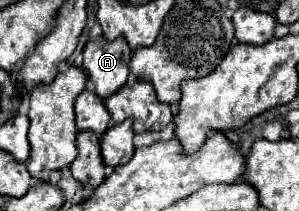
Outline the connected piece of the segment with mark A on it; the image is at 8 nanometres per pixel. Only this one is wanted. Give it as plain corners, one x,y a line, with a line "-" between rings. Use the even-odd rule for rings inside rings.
102,36
86,42
84,46
84,72
94,84
94,90
100,98
114,94
128,80
128,62
130,46
118,36
116,40
106,40

